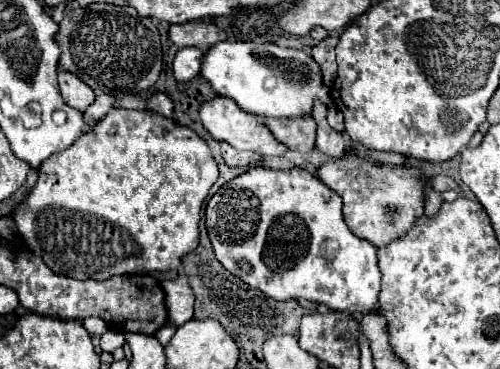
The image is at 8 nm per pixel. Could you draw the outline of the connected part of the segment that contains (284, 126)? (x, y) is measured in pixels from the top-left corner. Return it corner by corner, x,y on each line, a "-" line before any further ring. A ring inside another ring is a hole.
312,115
294,117
294,119
264,119
272,135
284,143
288,149
308,153
314,149
316,139
316,121

